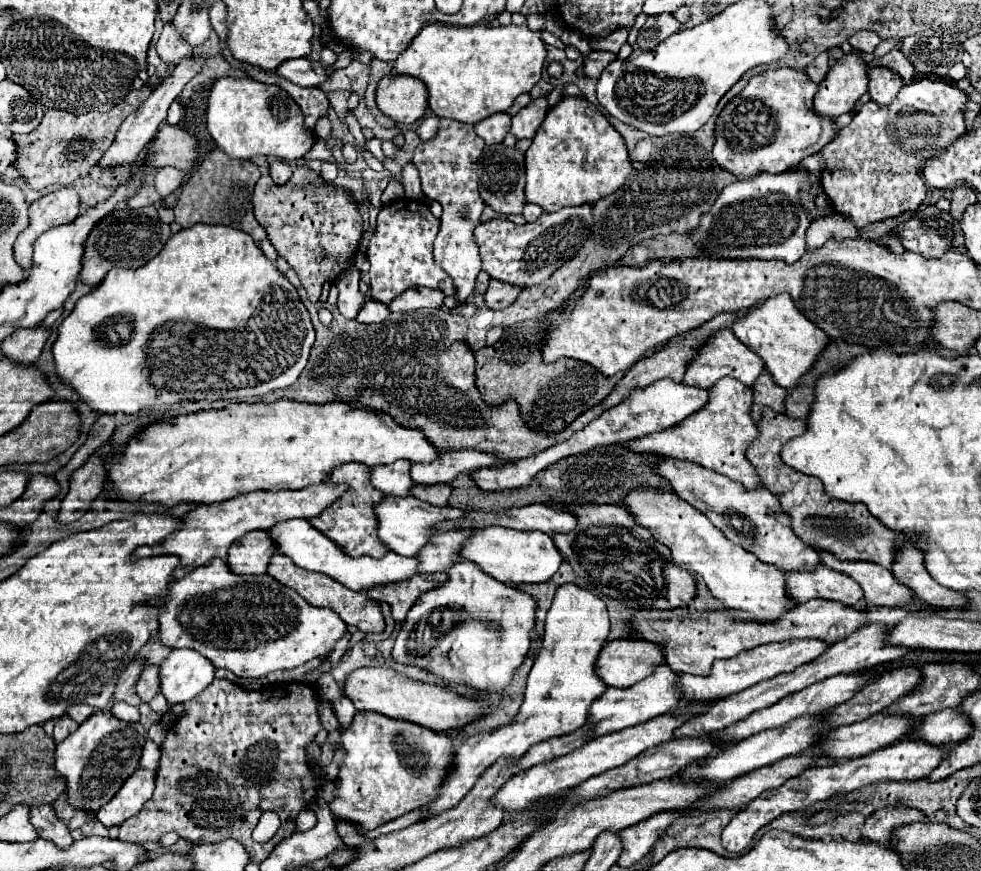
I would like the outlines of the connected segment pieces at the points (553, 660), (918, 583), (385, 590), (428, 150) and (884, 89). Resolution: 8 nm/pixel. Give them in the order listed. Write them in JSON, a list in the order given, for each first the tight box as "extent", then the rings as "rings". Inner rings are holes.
[{"extent":[421,586,609,816],"rings":[[[559,586],[553,604],[547,612],[545,634],[541,650],[529,672],[525,700],[517,718],[509,726],[501,726],[491,732],[481,732],[467,738],[453,754],[453,762],[445,774],[443,784],[437,788],[437,796],[421,808],[429,816],[437,816],[453,806],[473,788],[475,780],[497,760],[517,760],[533,744],[549,740],[553,736],[571,734],[587,720],[587,710],[593,700],[605,692],[605,682],[595,674],[597,654],[605,646],[609,636],[609,614],[601,598],[575,586]]]},{"extent":[893,546,965,608],"rings":[[[901,546],[897,552],[897,562],[893,564],[895,578],[911,588],[917,598],[921,598],[931,608],[953,608],[953,606],[965,606],[965,598],[961,598],[961,592],[949,590],[935,582],[935,578],[925,570],[925,554],[921,550],[915,550],[915,546]]]},{"extent":[367,574,449,622],"rings":[[[419,574],[417,578],[409,578],[405,582],[395,582],[393,586],[375,586],[367,590],[367,596],[377,602],[387,602],[393,612],[393,620],[403,622],[411,606],[419,600],[421,594],[445,584],[449,576],[439,574]]]},{"extent":[413,118,485,300],"rings":[[[441,118],[439,132],[433,140],[421,142],[413,152],[413,164],[421,174],[421,189],[427,198],[437,200],[443,206],[441,230],[435,238],[433,260],[443,268],[455,284],[455,300],[471,296],[475,278],[481,272],[481,258],[473,240],[473,228],[479,224],[483,200],[477,190],[477,158],[485,142],[475,134],[473,124]]]},{"extent":[869,68,903,106],"rings":[[[871,68],[869,70],[869,96],[879,106],[887,106],[897,96],[903,80],[889,68]]]}]

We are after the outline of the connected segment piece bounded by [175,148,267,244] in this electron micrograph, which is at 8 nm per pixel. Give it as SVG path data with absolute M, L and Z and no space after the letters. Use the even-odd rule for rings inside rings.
M213 150L197 168L197 172L189 178L189 182L183 186L183 192L175 204L175 222L183 228L193 226L195 222L207 222L207 224L225 224L243 232L249 232L253 240L259 244L267 238L267 232L259 226L259 222L253 216L251 196L253 188L259 180L261 172L259 168L249 160L231 160L225 152ZM201 184L201 188L199 188ZM201 194L201 196L199 196Z

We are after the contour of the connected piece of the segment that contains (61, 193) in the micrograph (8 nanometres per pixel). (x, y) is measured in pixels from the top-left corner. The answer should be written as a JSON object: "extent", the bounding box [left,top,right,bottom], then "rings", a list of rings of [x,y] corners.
{"extent":[13,188,81,270],"rings":[[[61,188],[29,204],[29,226],[17,236],[13,246],[15,262],[21,264],[23,270],[29,270],[33,256],[33,242],[49,228],[73,222],[73,218],[79,216],[79,210],[81,202],[73,188]]]}

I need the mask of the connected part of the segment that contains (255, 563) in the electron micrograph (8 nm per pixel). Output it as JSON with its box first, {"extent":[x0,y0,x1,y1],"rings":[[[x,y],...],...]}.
{"extent":[227,530,279,574],"rings":[[[257,530],[233,542],[233,546],[229,548],[227,566],[235,574],[265,574],[271,556],[277,552],[279,548],[273,542],[271,534]]]}

